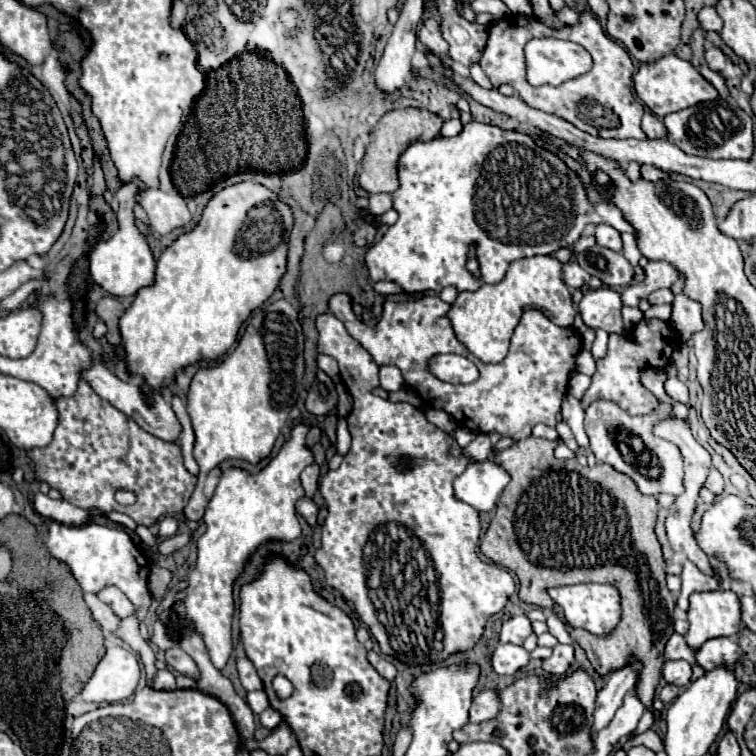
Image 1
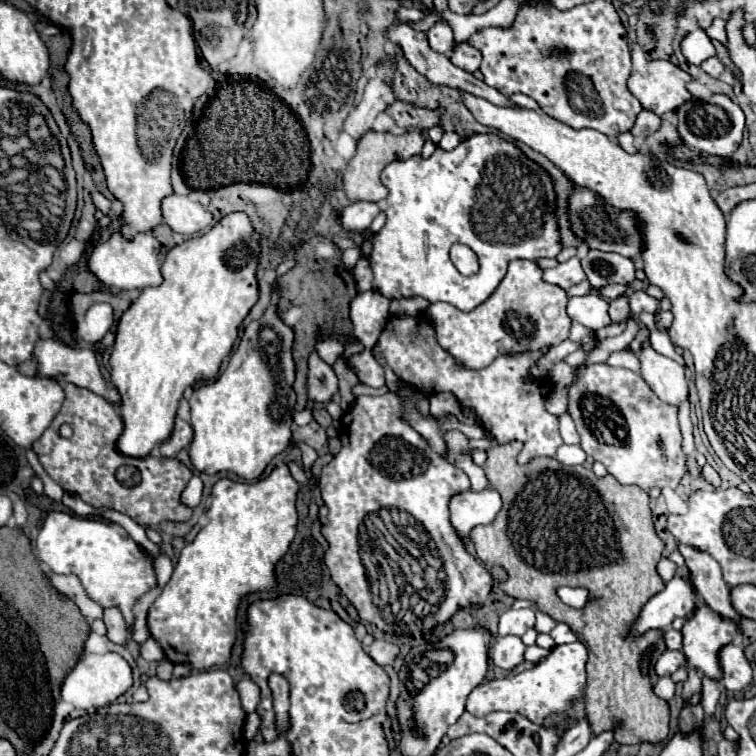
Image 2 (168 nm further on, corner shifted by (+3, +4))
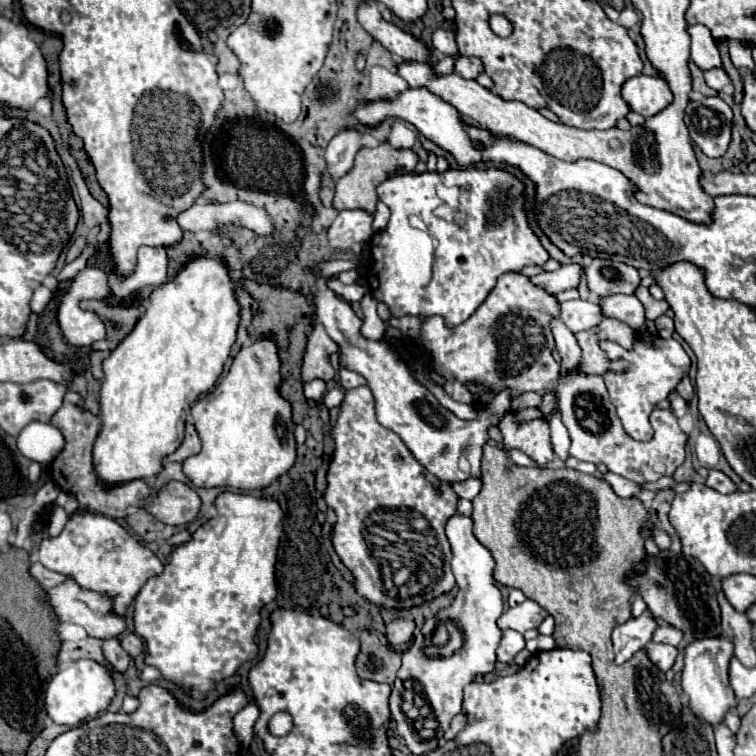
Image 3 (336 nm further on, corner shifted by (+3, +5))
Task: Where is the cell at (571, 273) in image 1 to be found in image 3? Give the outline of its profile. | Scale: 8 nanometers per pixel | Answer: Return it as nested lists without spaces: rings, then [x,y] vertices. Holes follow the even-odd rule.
[[[569,263],[569,265],[561,265],[557,271],[535,275],[529,281],[535,287],[543,287],[551,295],[557,295],[561,291],[575,289],[579,285],[579,277],[581,277],[581,267],[577,263]]]

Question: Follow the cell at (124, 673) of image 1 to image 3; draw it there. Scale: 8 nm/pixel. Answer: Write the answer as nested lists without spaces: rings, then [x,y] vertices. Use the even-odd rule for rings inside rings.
[[[79,659],[71,663],[67,669],[59,671],[49,681],[49,687],[45,691],[45,711],[49,719],[55,721],[57,725],[77,727],[85,719],[107,711],[113,695],[115,695],[115,687],[111,673],[91,659]]]

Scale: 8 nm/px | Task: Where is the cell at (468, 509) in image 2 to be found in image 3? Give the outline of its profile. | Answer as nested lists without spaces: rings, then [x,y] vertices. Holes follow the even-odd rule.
[[[453,515],[447,521],[447,539],[453,547],[453,575],[457,579],[457,595],[453,599],[453,603],[447,609],[441,609],[439,615],[441,619],[451,619],[457,623],[457,627],[463,633],[463,647],[459,651],[455,651],[451,657],[421,657],[421,661],[417,659],[413,669],[411,665],[407,667],[405,673],[413,673],[411,677],[415,677],[425,693],[427,703],[431,705],[435,719],[439,721],[439,729],[435,731],[433,739],[421,739],[421,735],[411,727],[407,715],[401,711],[401,691],[397,691],[397,687],[391,693],[389,699],[389,707],[391,707],[391,717],[395,719],[397,725],[397,733],[403,735],[403,739],[407,743],[425,743],[425,749],[431,751],[431,747],[437,747],[437,739],[443,735],[443,731],[449,727],[451,719],[461,711],[461,701],[463,701],[463,687],[469,685],[477,673],[491,673],[495,669],[497,657],[497,645],[501,639],[501,629],[497,627],[497,619],[503,613],[503,593],[499,589],[499,583],[493,577],[493,569],[495,569],[495,559],[491,555],[489,549],[485,549],[473,535],[471,531],[473,521],[471,517],[461,517],[461,515]]]

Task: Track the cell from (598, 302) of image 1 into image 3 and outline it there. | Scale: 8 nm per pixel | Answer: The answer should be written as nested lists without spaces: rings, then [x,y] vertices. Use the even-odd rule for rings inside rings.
[[[575,299],[575,301],[565,301],[559,305],[561,309],[561,321],[573,331],[585,331],[591,329],[595,325],[601,323],[601,307],[597,303],[591,301],[583,301],[583,299]]]

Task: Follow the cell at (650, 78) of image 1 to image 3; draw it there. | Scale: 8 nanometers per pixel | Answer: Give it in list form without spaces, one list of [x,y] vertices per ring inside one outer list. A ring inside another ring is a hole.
[[[659,75],[631,77],[623,85],[621,95],[627,101],[627,105],[631,107],[631,111],[635,111],[643,117],[653,117],[655,113],[665,109],[665,105],[669,105],[669,101],[673,101],[669,85],[665,85],[665,79]]]

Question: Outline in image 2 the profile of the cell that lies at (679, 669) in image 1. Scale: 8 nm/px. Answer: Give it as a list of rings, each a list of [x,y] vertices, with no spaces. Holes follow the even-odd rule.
[[[665,650],[665,654],[661,654],[661,658],[655,664],[655,672],[657,672],[657,676],[671,676],[675,670],[679,670],[685,664],[687,664],[687,660],[685,660],[683,652]]]

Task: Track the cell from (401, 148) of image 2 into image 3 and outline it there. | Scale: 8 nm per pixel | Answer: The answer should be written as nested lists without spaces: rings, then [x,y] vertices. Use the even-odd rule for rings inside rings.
[[[381,143],[375,149],[361,149],[355,157],[353,169],[341,177],[341,181],[335,183],[335,197],[333,197],[333,207],[335,209],[363,209],[367,213],[375,213],[377,205],[377,193],[375,187],[383,183],[385,179],[401,173],[411,173],[417,165],[417,155],[411,149],[393,149],[389,143]]]

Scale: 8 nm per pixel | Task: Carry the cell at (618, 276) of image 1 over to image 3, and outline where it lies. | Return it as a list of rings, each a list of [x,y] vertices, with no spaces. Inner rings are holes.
[[[593,259],[593,263],[585,269],[585,273],[589,289],[597,297],[607,297],[615,293],[633,295],[641,283],[637,269],[609,259]]]

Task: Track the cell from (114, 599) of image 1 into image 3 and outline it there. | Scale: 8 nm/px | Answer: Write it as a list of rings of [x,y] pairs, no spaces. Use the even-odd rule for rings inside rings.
[[[105,639],[105,641],[103,641],[103,655],[105,655],[107,663],[109,663],[115,671],[119,671],[119,673],[125,675],[125,671],[127,671],[127,667],[129,667],[129,655],[123,651],[119,639]]]

